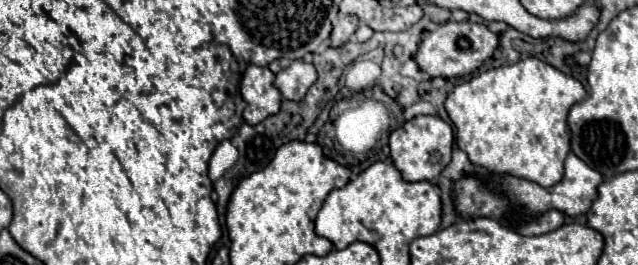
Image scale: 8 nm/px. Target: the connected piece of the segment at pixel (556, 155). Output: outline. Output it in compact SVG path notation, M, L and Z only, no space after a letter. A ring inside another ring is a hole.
M528 57L514 65L484 71L462 85L456 85L446 97L444 109L456 127L456 145L468 155L472 165L480 165L490 173L508 173L542 187L552 187L562 179L564 159L570 151L570 133L566 125L568 111L584 97L586 89L580 81L536 57Z

